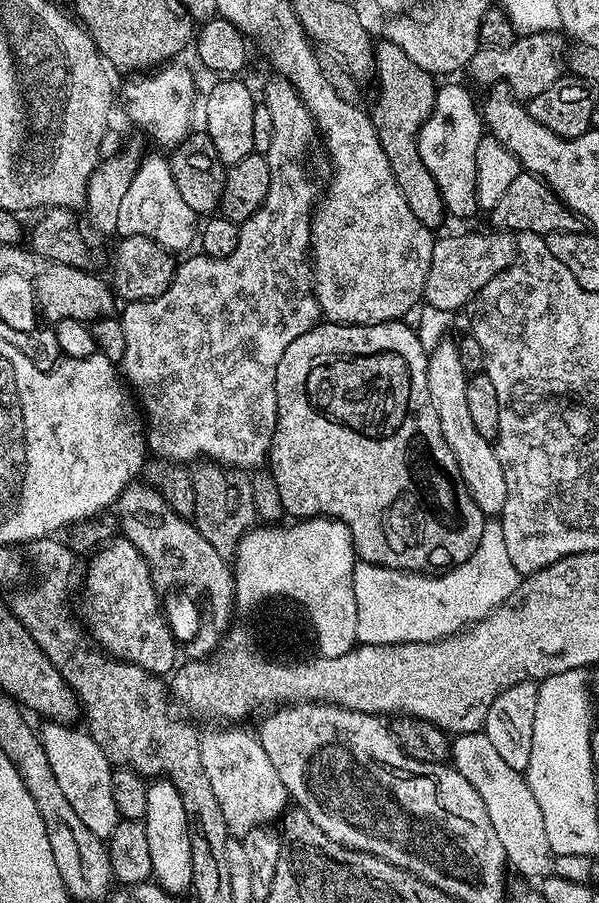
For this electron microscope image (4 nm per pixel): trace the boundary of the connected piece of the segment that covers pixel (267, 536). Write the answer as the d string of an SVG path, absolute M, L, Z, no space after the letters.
M326 516L300 518L288 523L276 522L271 526L256 526L240 539L240 545L234 553L236 603L253 603L267 591L280 595L287 594L296 600L301 609L304 607L308 611L308 616L312 619L312 628L316 631L316 644L320 647L319 655L325 658L338 658L358 644L356 639L358 614L352 589L354 567L352 535L342 521L329 520Z

